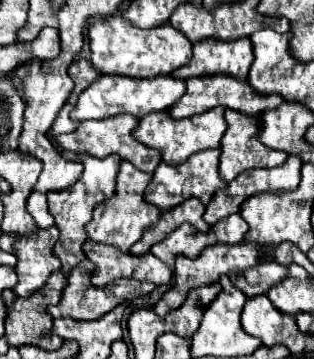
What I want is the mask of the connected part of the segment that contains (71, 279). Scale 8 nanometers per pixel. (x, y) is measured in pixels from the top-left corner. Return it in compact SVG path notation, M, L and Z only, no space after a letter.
M85 259L78 266L72 269L68 275L68 287L64 289L62 293L62 299L56 307L48 307L48 313L56 319L56 317L70 317L70 319L78 319L78 321L92 321L92 319L98 319L102 317L104 313L112 311L114 307L118 307L124 297L126 301L138 297L138 295L146 295L150 291L154 291L154 283L140 283L140 281L124 281L122 285L106 285L106 287L94 287L90 283L90 277L95 266L90 260Z

